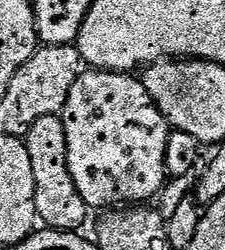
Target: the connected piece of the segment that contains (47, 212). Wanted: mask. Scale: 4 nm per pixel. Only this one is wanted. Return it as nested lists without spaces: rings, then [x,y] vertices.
[[[46,116],[37,122],[27,131],[25,147],[31,177],[35,187],[35,214],[40,221],[43,220],[48,229],[56,232],[75,232],[87,220],[89,209],[87,203],[79,197],[70,176],[67,165],[66,136],[63,129],[63,121],[59,116]]]

